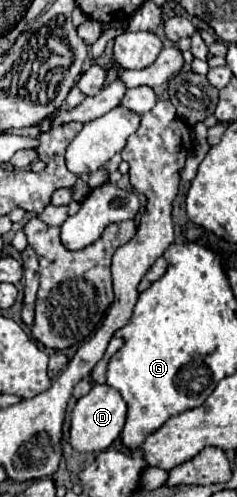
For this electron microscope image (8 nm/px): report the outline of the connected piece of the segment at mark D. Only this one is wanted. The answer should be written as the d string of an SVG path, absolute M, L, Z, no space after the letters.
M94 385L88 395L78 399L70 417L70 445L82 453L98 453L110 447L112 441L122 433L126 423L126 403L110 385Z

